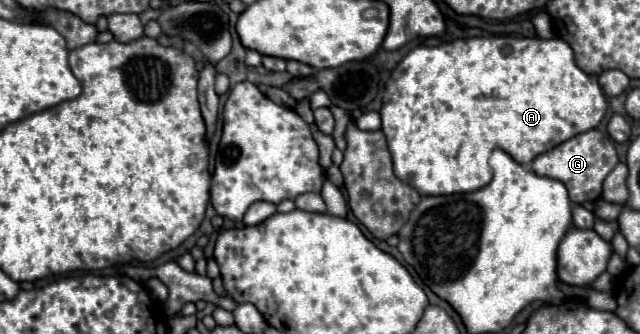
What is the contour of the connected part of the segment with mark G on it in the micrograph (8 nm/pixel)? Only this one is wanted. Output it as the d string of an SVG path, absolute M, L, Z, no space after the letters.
M592 129L592 131L580 133L572 139L568 139L566 143L560 143L558 147L538 155L530 167L538 175L562 181L570 193L572 203L588 203L588 201L600 199L602 183L616 165L618 165L618 153L612 145L612 139L604 133L600 133L598 129Z

